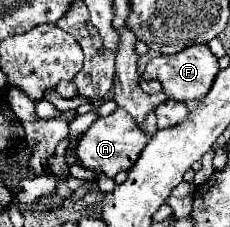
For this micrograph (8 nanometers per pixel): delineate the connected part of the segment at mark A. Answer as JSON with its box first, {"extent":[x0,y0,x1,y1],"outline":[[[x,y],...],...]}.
{"extent":[77,108,151,178],"outline":[[[117,108],[107,118],[99,118],[95,124],[91,124],[85,136],[77,142],[77,162],[93,172],[101,170],[107,176],[115,178],[117,172],[129,170],[137,162],[143,146],[147,146],[149,140],[151,138],[135,124],[135,120],[123,108]]]}

